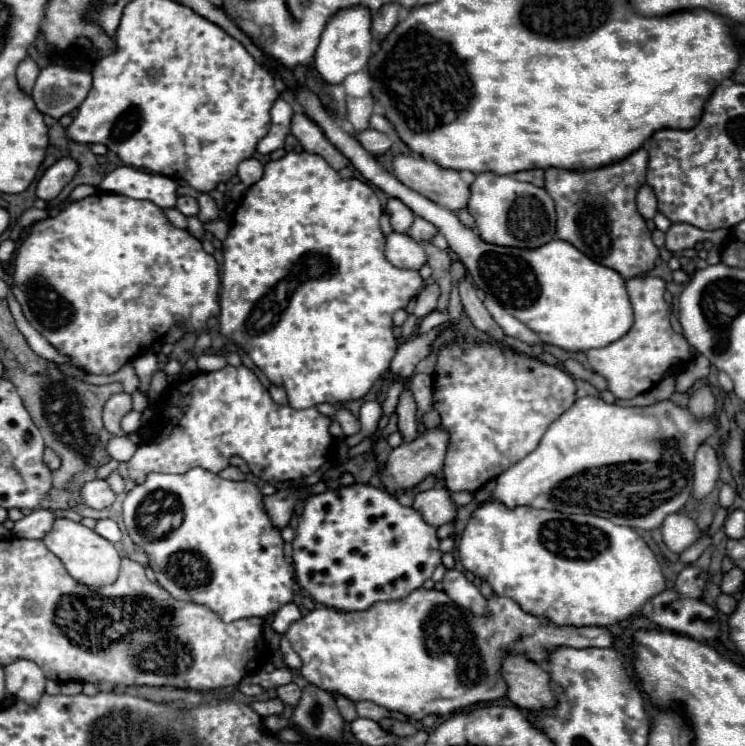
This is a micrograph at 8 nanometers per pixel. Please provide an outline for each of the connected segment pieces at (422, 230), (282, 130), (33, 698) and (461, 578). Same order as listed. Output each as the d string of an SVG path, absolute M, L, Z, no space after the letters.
M417 216L407 234L409 234L413 240L423 242L423 240L433 240L433 236L435 236L437 232L439 232L439 230L437 230L431 222L427 222L427 220L423 220L423 218Z
M283 98L275 100L275 104L273 104L273 108L271 108L271 128L269 128L269 134L259 140L257 152L261 152L261 154L271 154L273 150L283 148L285 136L289 134L291 116L293 116L291 104L289 104L287 100L283 100Z
M15 660L5 666L5 686L15 698L37 704L39 696L45 694L45 674L31 660Z
M457 568L447 570L447 574L443 576L443 590L459 606L473 610L475 614L483 614L485 612L485 598L477 590L477 586L467 580L467 576L461 570L457 570Z

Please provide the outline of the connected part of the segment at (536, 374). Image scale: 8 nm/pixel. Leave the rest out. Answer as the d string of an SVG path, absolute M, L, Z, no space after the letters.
M467 342L465 346L455 344L441 348L435 374L435 406L441 414L443 428L447 428L451 434L443 468L445 486L451 492L475 492L485 482L499 476L503 468L509 468L527 456L527 452L533 452L549 424L575 402L575 380L567 372L535 358L511 352L509 348L499 348L491 342Z

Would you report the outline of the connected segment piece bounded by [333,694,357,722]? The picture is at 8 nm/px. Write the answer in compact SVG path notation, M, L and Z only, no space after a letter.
M333 694L333 698L335 698L335 704L337 704L341 716L343 716L347 722L353 722L353 720L357 718L355 702L351 702L349 698L345 698L345 696L341 696L341 694Z

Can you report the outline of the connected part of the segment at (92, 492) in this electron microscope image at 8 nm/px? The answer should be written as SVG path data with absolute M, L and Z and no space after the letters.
M105 480L85 482L79 488L79 496L89 508L95 508L95 510L107 508L107 506L111 506L115 502L115 494L111 492L111 488L109 488L109 484Z

